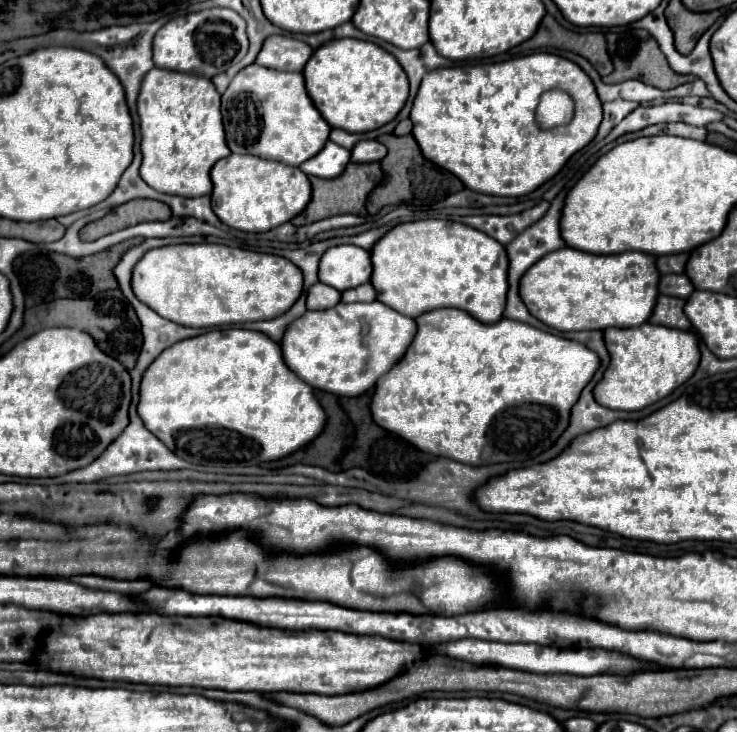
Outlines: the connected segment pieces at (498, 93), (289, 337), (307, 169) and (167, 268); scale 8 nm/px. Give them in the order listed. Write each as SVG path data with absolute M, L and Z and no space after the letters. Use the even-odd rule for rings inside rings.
M532 53L504 63L444 67L426 73L420 83L410 111L412 135L426 159L454 173L468 189L484 195L522 197L554 177L576 151L594 139L602 121L602 103L594 91L590 77L576 63L554 53ZM552 89L560 89L572 97L574 117L568 125L542 129L536 123L536 107L542 93Z
M380 301L372 303L338 303L332 309L322 311L306 311L302 317L294 319L280 339L280 349L284 363L292 369L302 381L306 381L314 389L322 389L334 395L356 397L364 391L372 389L380 375L384 375L408 349L412 337L416 333L414 319L400 315Z
M328 141L324 145L324 149L318 155L304 161L300 165L300 169L306 175L316 175L316 177L322 177L322 179L334 179L346 169L348 163L350 163L350 151Z
M180 243L150 249L132 269L132 291L160 317L186 327L218 327L272 319L286 313L302 293L302 271L284 257L218 243Z

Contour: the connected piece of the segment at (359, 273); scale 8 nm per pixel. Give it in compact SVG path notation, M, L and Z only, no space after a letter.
M356 245L330 247L320 259L318 279L338 291L346 291L362 283L368 283L370 275L370 253Z

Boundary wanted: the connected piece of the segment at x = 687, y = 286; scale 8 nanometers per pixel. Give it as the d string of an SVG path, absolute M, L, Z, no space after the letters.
M662 275L658 289L662 295L680 297L680 299L687 299L694 291L692 283L684 275Z

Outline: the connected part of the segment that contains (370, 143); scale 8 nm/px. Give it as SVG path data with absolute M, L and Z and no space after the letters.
M362 139L352 149L354 163L372 163L372 161L382 161L384 157L386 157L386 147L374 139Z

